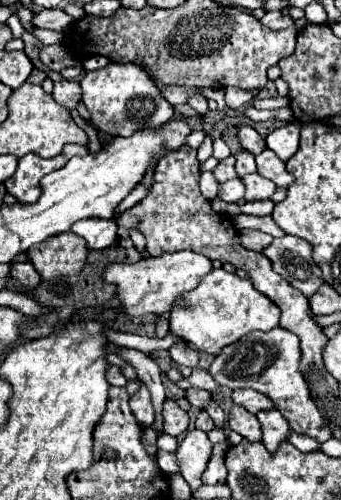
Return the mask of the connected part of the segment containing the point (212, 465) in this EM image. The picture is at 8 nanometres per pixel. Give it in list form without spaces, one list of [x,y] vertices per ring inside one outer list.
[[[229,442],[215,444],[213,446],[213,456],[209,460],[209,466],[203,474],[205,484],[225,484],[227,480],[227,468],[225,468],[225,450],[229,448]]]

